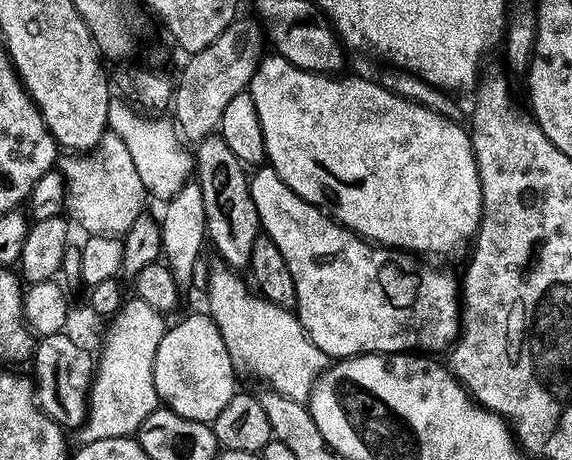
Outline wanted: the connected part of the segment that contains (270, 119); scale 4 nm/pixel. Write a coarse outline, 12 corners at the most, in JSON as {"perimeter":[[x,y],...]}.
{"perimeter":[[260,59],[267,162],[361,239],[452,259],[469,132],[379,82]]}

